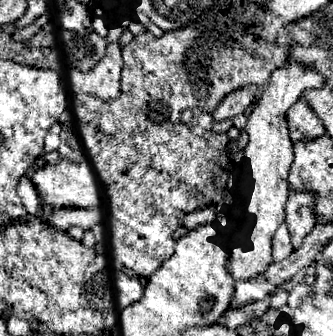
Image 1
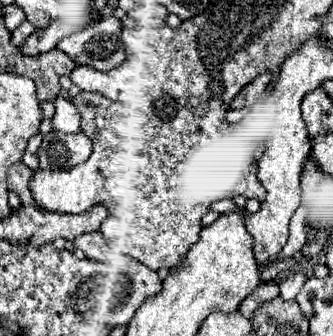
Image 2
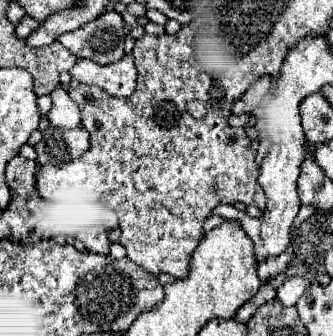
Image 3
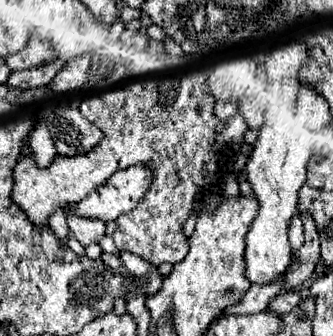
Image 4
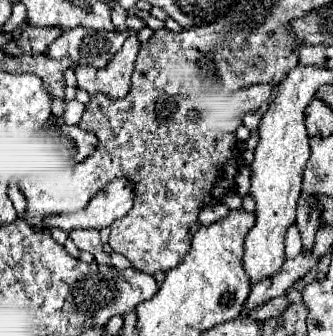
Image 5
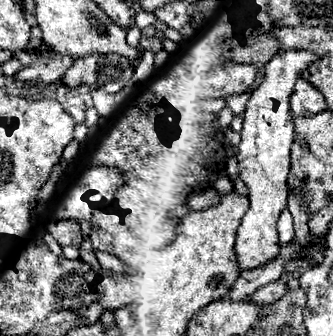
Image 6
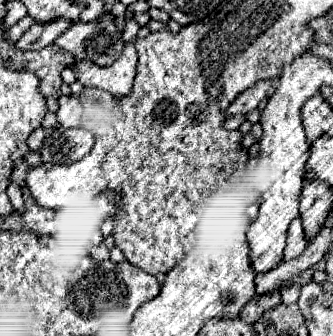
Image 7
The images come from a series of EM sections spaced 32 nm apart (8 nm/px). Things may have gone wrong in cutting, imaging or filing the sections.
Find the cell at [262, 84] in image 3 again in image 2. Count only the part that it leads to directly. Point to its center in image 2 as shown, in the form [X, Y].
[246, 98]

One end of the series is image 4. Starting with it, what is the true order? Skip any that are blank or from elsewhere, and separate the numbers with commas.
4, 6, 5, 1, 7, 2, 3

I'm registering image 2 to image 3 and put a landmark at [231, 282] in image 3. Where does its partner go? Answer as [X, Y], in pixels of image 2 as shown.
[232, 276]

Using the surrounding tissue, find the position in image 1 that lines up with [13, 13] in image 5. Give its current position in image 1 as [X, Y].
[31, 9]

